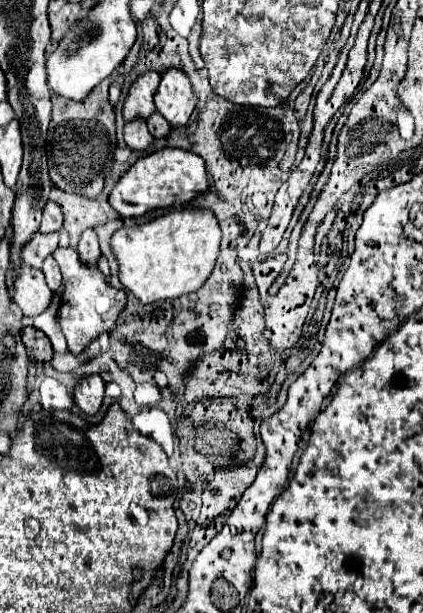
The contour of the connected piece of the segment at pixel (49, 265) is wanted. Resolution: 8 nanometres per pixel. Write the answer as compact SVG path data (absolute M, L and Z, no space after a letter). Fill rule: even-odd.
M48 257L48 259L44 261L42 273L44 273L44 277L46 277L48 287L50 287L52 291L58 291L58 287L62 285L62 275L60 275L60 269L58 269L58 265L56 265L56 261L54 261L52 257Z

